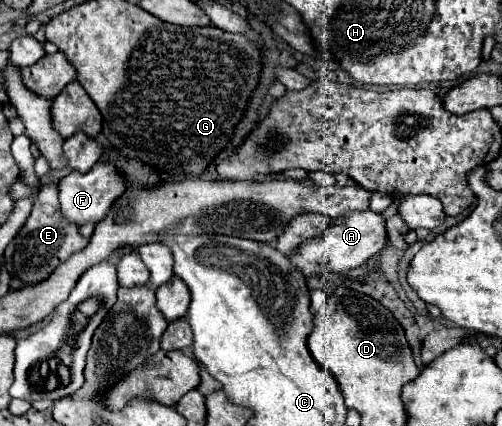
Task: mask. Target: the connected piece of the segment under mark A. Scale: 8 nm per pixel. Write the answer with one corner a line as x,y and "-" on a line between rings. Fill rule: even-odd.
372,210
368,212
348,212
332,220
332,224
322,232
322,236
306,240
298,252
292,258
292,264
304,274
304,276
326,276
330,272
346,272
350,268
358,268
366,264
374,254
378,254
388,242
386,232
386,220
382,214
376,214

